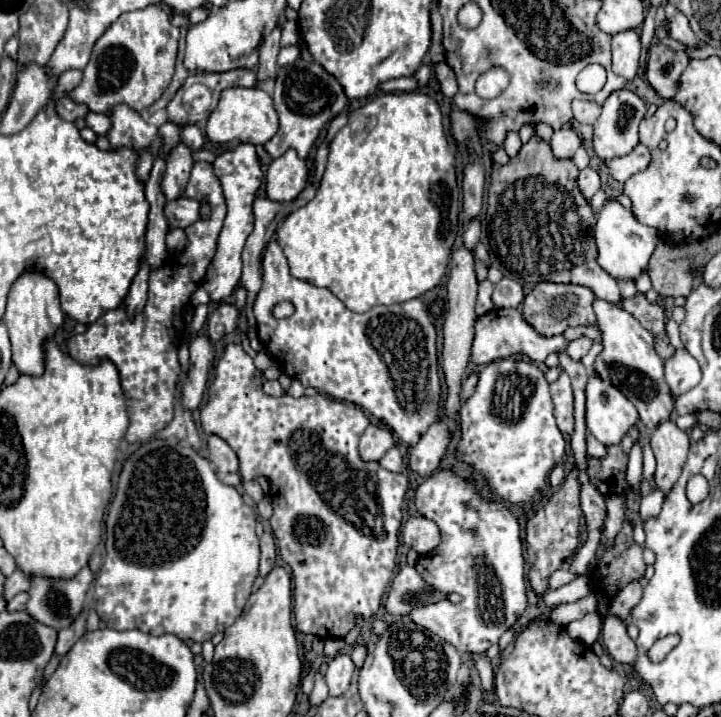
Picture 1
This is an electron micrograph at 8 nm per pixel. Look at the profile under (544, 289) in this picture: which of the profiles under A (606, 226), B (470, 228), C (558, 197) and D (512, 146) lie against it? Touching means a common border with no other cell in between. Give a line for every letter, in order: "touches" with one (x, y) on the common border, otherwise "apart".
A: apart
B: apart
C: touches (566, 283)
D: apart

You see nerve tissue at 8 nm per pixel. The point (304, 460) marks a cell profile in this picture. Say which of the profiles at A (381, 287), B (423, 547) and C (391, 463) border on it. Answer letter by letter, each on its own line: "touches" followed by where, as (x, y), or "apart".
A: apart
B: touches (398, 534)
C: touches (389, 469)

